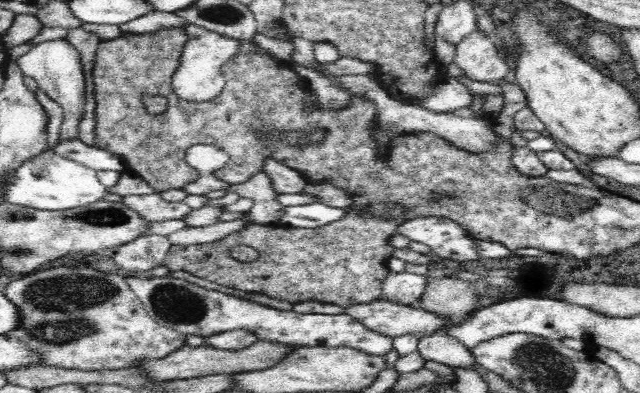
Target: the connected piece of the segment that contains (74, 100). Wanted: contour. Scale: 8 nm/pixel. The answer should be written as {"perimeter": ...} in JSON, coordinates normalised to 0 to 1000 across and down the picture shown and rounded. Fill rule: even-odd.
{"perimeter":[[[84,99],[63,107],[39,135],[27,155],[36,191],[55,201],[61,226],[81,254],[100,275],[100,303],[94,326],[92,364],[103,354],[119,354],[122,344],[122,313],[128,308],[133,272],[133,191],[130,183],[125,132],[103,99]]]}

